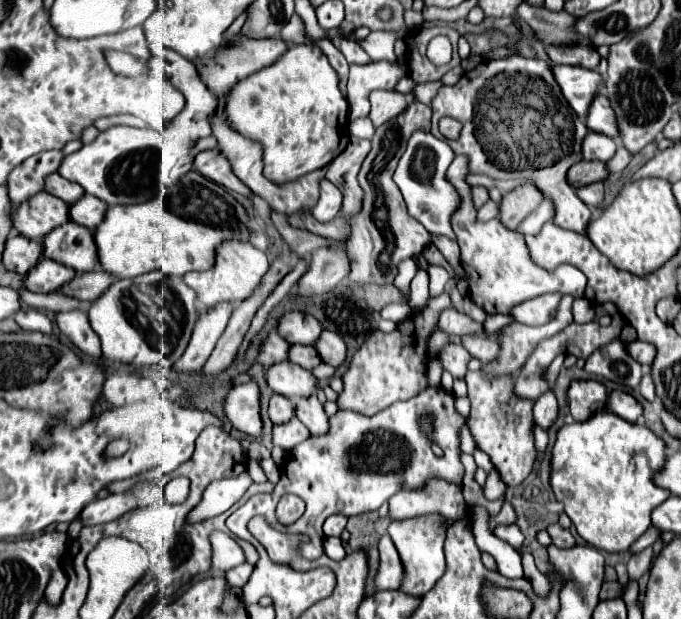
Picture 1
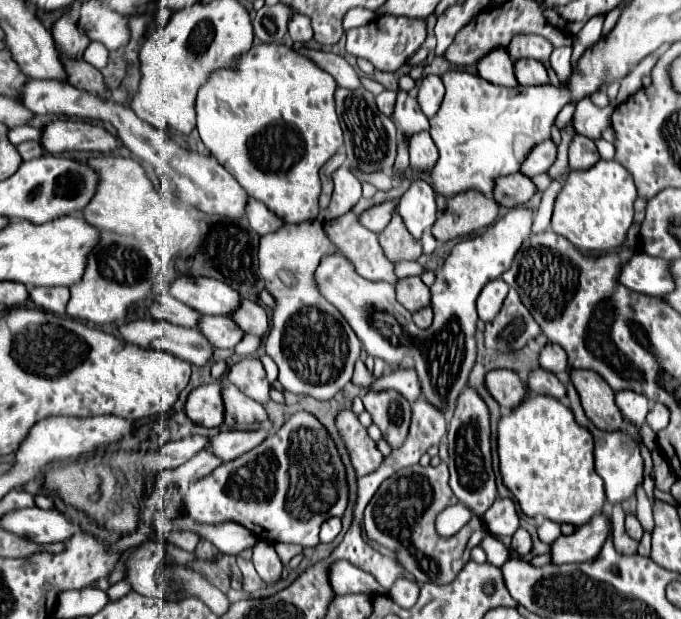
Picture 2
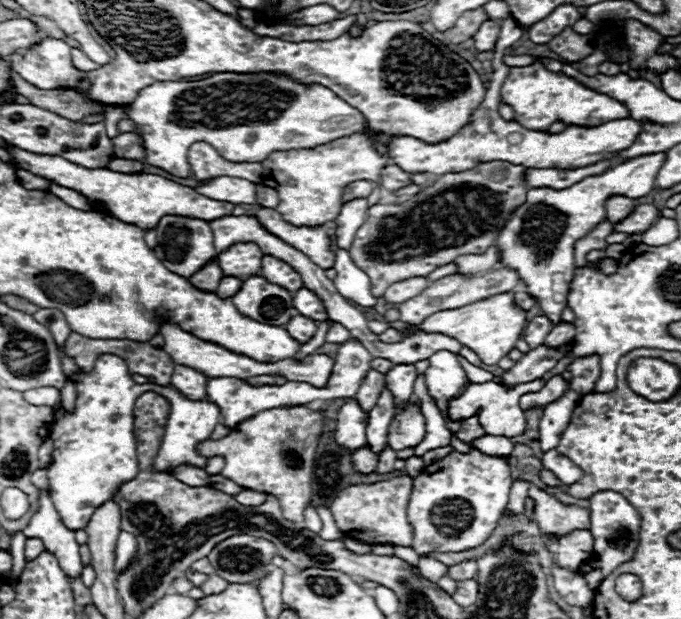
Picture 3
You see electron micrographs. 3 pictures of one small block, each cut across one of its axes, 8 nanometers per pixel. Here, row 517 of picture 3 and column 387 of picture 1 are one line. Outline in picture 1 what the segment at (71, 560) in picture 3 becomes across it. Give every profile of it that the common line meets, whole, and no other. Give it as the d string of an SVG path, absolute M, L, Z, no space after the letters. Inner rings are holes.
M370 32L358 44L368 52L372 60L398 60L394 54L396 40L398 40L398 34L394 32Z

